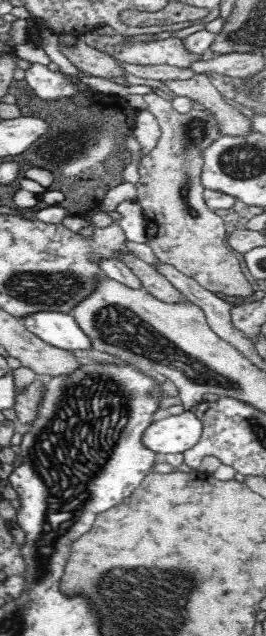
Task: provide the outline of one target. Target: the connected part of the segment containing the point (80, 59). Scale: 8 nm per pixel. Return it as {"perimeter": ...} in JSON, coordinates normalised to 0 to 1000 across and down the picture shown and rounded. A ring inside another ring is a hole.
{"perimeter":[[[293,53],[282,58],[289,63],[278,71],[237,71],[226,77],[286,107],[380,123],[466,119],[477,115],[417,86],[327,71],[293,60]]]}

